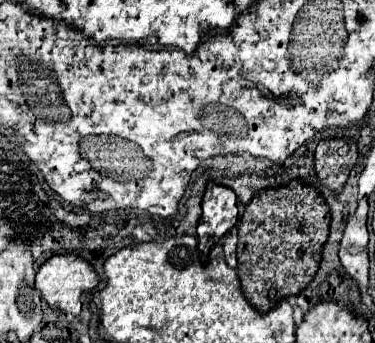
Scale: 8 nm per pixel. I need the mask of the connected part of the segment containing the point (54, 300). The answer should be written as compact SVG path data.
M69 254L69 256L53 256L49 258L39 270L37 270L37 276L35 276L35 288L41 292L41 298L55 310L59 312L71 312L73 316L79 316L81 312L81 294L95 288L99 284L99 278L95 274L95 270L91 268L91 264L75 254Z

